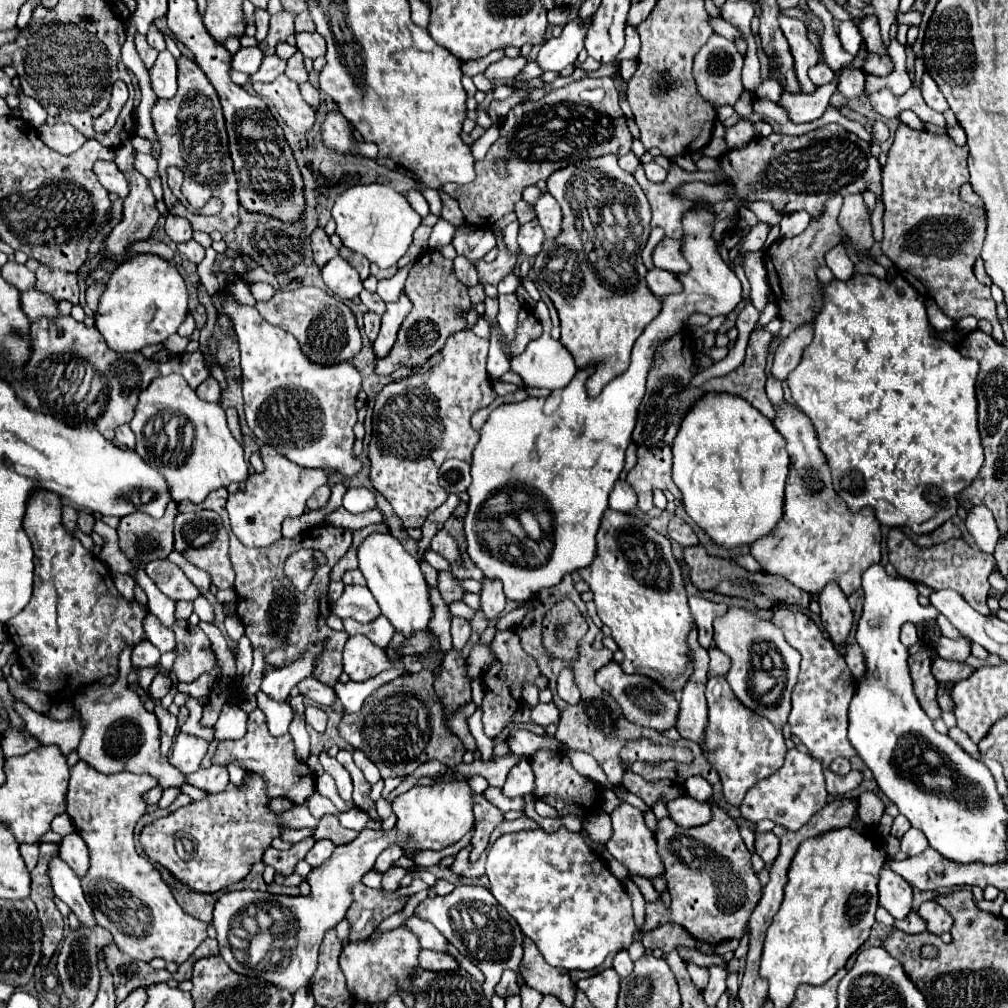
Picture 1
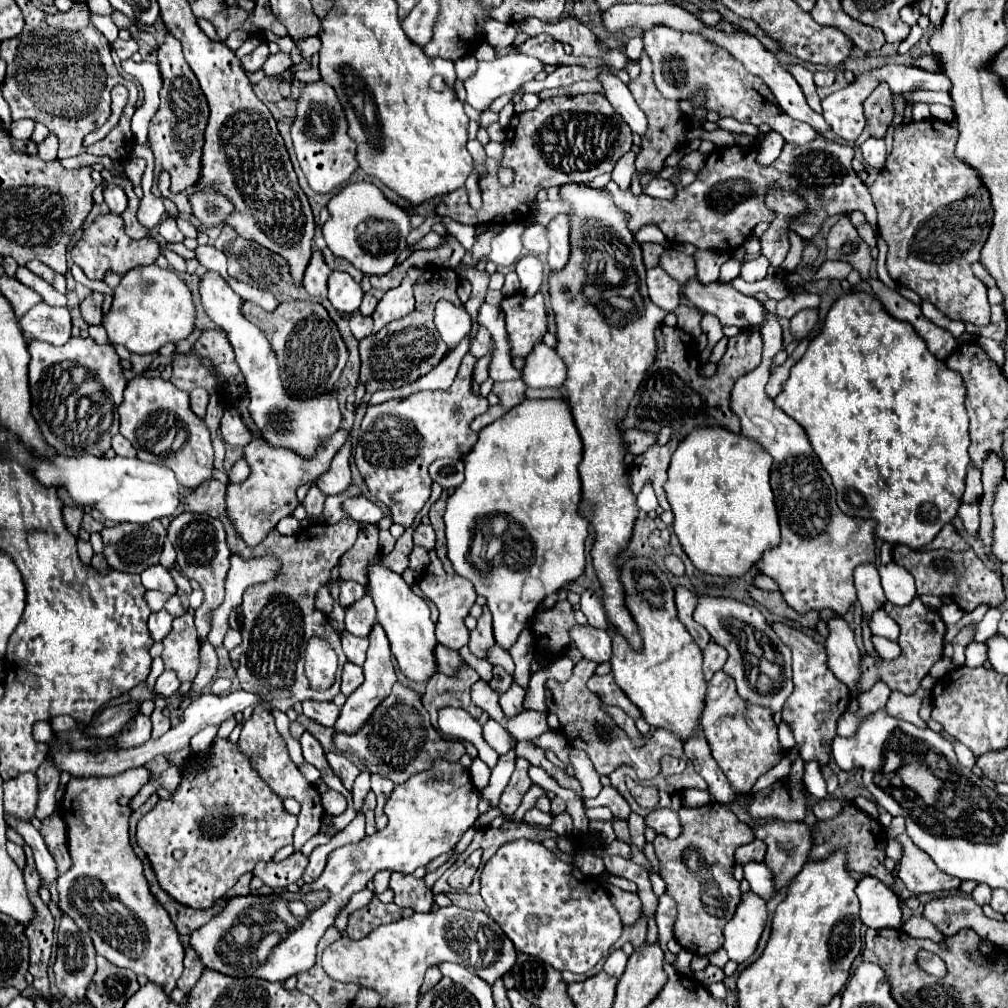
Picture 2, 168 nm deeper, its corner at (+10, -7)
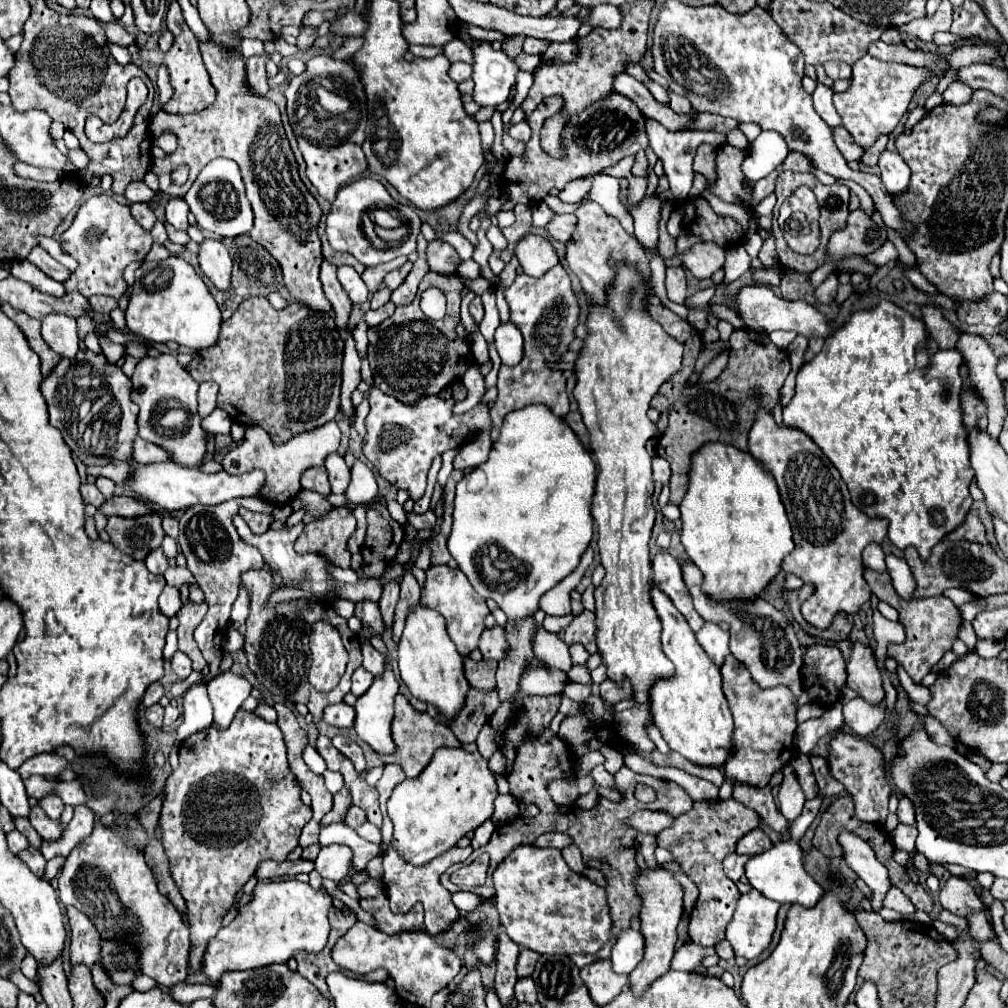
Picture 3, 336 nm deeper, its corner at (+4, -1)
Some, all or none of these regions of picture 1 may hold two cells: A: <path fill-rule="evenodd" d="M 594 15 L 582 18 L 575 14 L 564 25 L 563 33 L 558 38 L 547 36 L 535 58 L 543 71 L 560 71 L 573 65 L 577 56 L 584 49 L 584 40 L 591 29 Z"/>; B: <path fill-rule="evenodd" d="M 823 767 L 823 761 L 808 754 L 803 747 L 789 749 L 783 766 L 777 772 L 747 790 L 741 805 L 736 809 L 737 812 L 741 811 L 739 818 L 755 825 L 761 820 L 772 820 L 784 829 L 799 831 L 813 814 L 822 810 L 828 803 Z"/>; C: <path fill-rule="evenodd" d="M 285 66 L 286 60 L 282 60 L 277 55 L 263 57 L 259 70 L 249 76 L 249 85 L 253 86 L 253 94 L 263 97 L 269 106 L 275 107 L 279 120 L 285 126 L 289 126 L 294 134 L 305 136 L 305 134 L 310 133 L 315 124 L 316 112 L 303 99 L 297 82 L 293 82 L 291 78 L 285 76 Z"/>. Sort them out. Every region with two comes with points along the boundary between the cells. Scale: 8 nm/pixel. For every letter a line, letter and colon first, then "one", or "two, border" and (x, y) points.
A: one
B: one
C: two, border (283, 74), (281, 73), (273, 81), (258, 82), (252, 85)

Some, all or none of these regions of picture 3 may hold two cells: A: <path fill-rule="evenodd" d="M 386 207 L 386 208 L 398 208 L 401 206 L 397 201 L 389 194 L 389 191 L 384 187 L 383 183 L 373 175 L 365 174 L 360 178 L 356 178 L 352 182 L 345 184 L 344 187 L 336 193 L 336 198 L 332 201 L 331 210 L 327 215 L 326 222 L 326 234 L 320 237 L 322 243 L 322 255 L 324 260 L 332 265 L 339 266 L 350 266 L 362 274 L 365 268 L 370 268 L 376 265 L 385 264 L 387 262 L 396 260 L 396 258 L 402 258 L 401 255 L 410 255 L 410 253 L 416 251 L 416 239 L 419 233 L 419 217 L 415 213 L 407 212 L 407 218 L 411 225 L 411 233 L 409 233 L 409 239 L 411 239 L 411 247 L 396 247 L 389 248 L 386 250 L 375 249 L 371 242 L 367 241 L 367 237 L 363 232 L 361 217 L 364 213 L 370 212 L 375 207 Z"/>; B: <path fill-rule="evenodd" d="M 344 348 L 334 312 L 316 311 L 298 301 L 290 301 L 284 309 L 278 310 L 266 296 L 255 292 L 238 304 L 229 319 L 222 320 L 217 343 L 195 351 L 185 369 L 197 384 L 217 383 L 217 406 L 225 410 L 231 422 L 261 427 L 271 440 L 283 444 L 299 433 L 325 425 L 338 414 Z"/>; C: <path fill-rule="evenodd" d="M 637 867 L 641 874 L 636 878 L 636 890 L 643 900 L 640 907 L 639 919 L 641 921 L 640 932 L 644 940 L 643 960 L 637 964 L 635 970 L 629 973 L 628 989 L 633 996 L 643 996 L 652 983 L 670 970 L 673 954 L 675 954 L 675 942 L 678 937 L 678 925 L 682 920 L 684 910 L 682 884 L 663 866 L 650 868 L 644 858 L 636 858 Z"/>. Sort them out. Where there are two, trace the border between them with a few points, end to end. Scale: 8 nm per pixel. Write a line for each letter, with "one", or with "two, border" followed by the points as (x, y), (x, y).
A: two, border (326, 234), (329, 245), (332, 248), (336, 251), (350, 253), (365, 267)
B: one
C: one

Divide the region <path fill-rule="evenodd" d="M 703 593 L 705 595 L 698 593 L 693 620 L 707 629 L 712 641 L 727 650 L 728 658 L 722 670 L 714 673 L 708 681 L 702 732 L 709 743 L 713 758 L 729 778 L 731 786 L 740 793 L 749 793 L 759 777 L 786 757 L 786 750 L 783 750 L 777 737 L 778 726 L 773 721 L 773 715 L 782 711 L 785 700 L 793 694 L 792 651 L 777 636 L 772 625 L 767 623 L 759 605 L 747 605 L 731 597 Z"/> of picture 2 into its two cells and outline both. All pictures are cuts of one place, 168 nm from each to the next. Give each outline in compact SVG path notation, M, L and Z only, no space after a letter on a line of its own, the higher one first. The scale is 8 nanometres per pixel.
M698 593L693 620L707 629L711 640L722 645L728 652L725 666L726 675L734 679L737 693L748 703L754 703L773 710L782 711L785 700L793 694L792 651L777 636L767 623L759 605L747 605L731 597Z
M723 670L708 681L706 705L702 714L702 732L719 768L729 778L731 786L740 793L749 793L757 779L786 757L773 721L773 710L748 703L737 693L734 679Z

